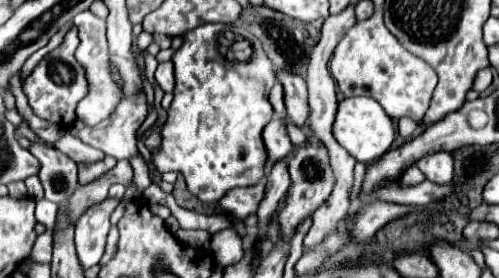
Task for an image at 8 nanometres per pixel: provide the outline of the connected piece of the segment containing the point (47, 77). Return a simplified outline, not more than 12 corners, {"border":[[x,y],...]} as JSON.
{"border":[[77,27],[27,77],[33,113],[69,127],[87,95]]}

